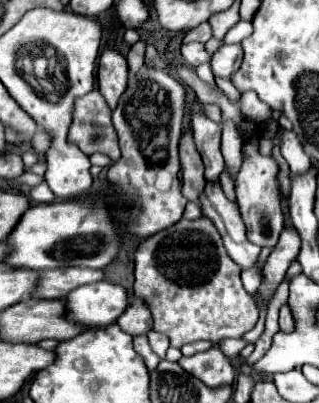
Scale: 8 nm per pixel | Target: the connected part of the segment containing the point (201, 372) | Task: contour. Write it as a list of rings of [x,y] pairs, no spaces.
[[[211,347],[205,353],[195,353],[191,357],[181,357],[179,365],[209,387],[233,383],[231,361],[227,355],[223,355],[223,351],[217,351],[217,347]]]

